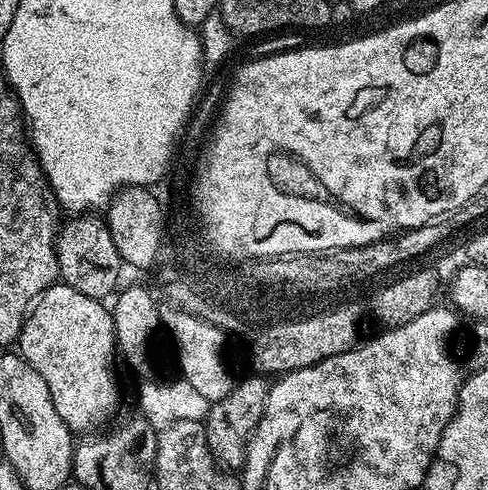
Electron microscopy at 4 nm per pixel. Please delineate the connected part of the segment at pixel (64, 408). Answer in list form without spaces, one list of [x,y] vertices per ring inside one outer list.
[[[59,281],[33,304],[18,335],[16,351],[44,377],[64,425],[74,433],[94,433],[105,428],[102,426],[118,411],[118,379],[114,376],[117,346],[111,308]]]

